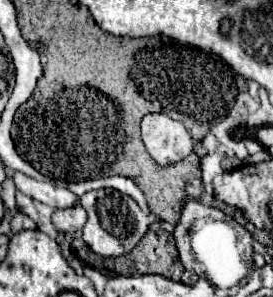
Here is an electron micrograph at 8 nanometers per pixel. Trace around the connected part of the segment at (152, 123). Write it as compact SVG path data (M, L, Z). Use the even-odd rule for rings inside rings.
M151 113L143 117L141 137L147 153L161 167L169 167L191 153L197 153L199 159L207 157L205 145L195 143L179 121L173 121L163 113Z

